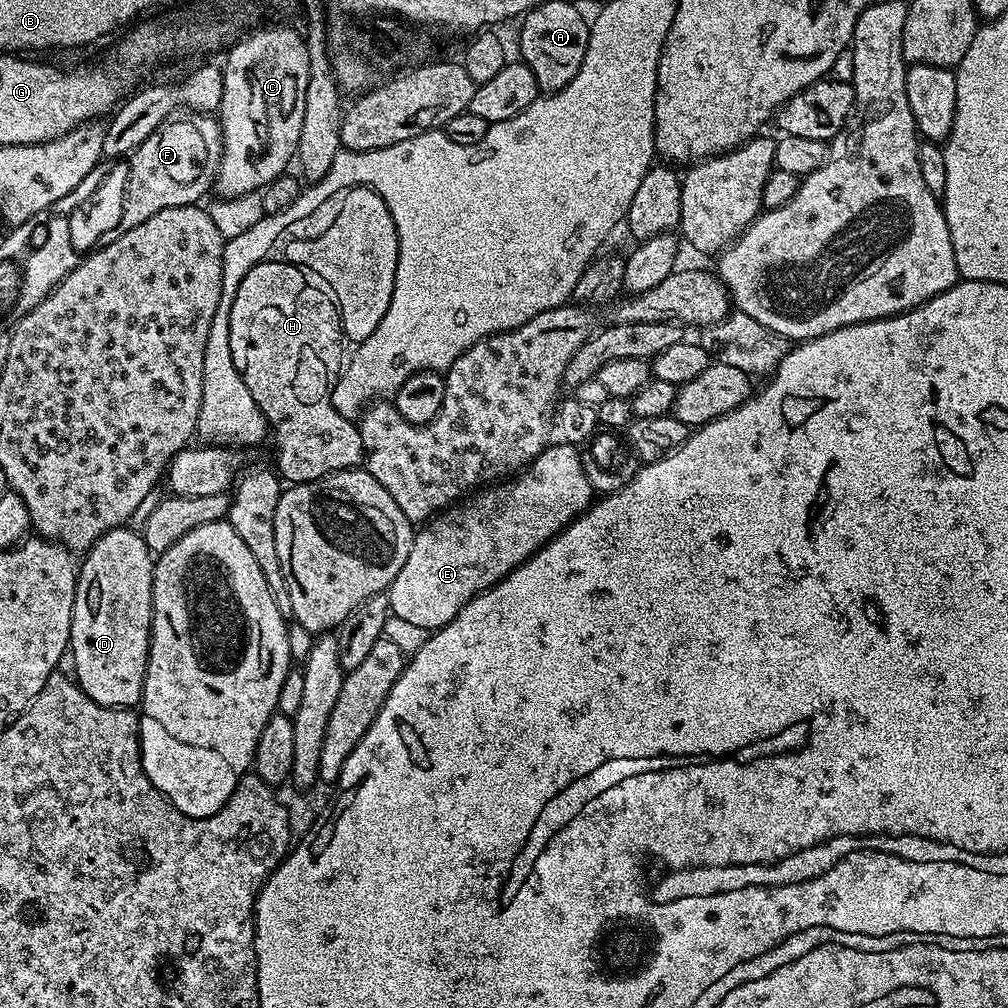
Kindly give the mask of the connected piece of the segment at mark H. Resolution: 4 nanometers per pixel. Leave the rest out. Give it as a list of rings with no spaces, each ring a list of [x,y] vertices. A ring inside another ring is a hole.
[[[269,258],[269,259],[266,259],[266,260],[264,260],[264,261],[263,261],[263,262],[262,262],[262,263],[260,263],[260,264],[259,264],[259,265],[258,265],[258,266],[254,266],[254,270],[250,270],[250,274],[246,274],[246,278],[242,278],[242,282],[241,282],[241,283],[240,283],[240,285],[239,285],[239,286],[238,286],[238,290],[237,290],[237,291],[236,291],[236,293],[235,293],[235,294],[234,294],[234,302],[233,302],[233,303],[232,303],[232,317],[231,317],[231,318],[230,318],[230,330],[231,330],[231,331],[232,331],[232,333],[231,333],[231,334],[230,334],[230,354],[231,354],[231,355],[232,355],[232,361],[233,361],[233,362],[234,362],[234,366],[235,366],[235,367],[236,367],[236,368],[237,368],[237,370],[239,370],[239,372],[241,372],[241,373],[242,373],[242,375],[243,375],[243,377],[244,377],[244,385],[245,385],[245,386],[246,386],[246,390],[250,390],[250,398],[254,398],[254,402],[255,402],[255,403],[256,403],[256,405],[257,405],[257,406],[258,406],[258,407],[260,407],[260,413],[262,413],[262,414],[263,414],[263,415],[264,415],[264,418],[265,418],[265,420],[267,420],[267,421],[268,421],[268,423],[269,423],[269,425],[270,425],[270,432],[271,432],[271,435],[272,435],[272,436],[273,436],[273,437],[274,437],[274,436],[275,436],[275,435],[276,435],[276,464],[277,464],[277,465],[276,465],[276,464],[275,464],[275,467],[276,467],[276,468],[277,468],[277,469],[278,469],[278,472],[279,472],[279,475],[280,475],[280,476],[281,476],[281,477],[283,477],[283,479],[284,479],[284,480],[285,480],[285,481],[287,481],[287,483],[288,483],[288,484],[289,484],[289,485],[293,485],[293,484],[308,484],[308,483],[310,483],[310,482],[311,482],[311,480],[317,480],[317,479],[318,479],[318,478],[322,478],[322,477],[323,477],[323,476],[329,476],[329,474],[330,474],[330,473],[331,473],[331,472],[341,472],[341,471],[342,471],[342,470],[346,470],[346,469],[347,469],[347,468],[359,468],[359,467],[361,467],[361,465],[363,465],[363,462],[364,462],[364,451],[363,451],[363,450],[362,450],[362,436],[361,436],[361,434],[360,434],[360,429],[359,429],[359,427],[357,427],[357,425],[356,425],[356,424],[355,424],[355,423],[353,423],[353,421],[350,421],[350,420],[348,420],[348,419],[346,419],[346,417],[344,417],[344,416],[343,416],[343,415],[342,415],[342,414],[338,414],[338,410],[334,410],[334,406],[333,406],[333,405],[332,405],[332,401],[331,401],[331,399],[329,399],[329,397],[328,397],[328,396],[327,396],[327,395],[324,395],[324,396],[316,396],[316,397],[314,397],[314,398],[313,398],[313,400],[304,400],[304,396],[303,396],[303,394],[302,394],[302,393],[300,393],[300,392],[299,392],[299,390],[298,390],[298,389],[296,389],[296,388],[300,388],[300,387],[302,387],[302,386],[303,386],[303,384],[304,384],[304,376],[324,376],[324,375],[326,375],[326,374],[327,374],[327,372],[328,372],[328,364],[332,364],[332,363],[334,363],[334,362],[335,362],[335,360],[336,360],[336,359],[338,359],[338,358],[339,358],[339,356],[340,356],[340,344],[341,344],[341,345],[342,345],[342,333],[341,333],[341,331],[340,331],[340,315],[339,315],[339,313],[338,313],[338,312],[337,312],[337,307],[336,307],[336,299],[335,299],[335,297],[333,297],[333,296],[331,296],[331,295],[329,295],[329,294],[328,294],[328,293],[327,293],[327,291],[326,291],[326,290],[325,290],[325,289],[324,289],[324,288],[323,288],[323,287],[321,287],[321,285],[319,285],[319,284],[317,284],[317,283],[315,283],[315,282],[313,282],[313,281],[312,281],[312,280],[311,280],[311,279],[309,279],[309,277],[308,277],[308,276],[307,276],[307,275],[305,275],[305,273],[303,273],[303,272],[302,272],[302,271],[301,271],[301,269],[300,269],[300,268],[295,268],[295,267],[294,267],[294,266],[293,266],[293,264],[289,264],[289,263],[287,263],[287,262],[285,262],[285,261],[284,261],[284,260],[283,260],[283,259],[280,259],[280,258]],[[276,376],[292,376],[292,384],[293,384],[293,386],[294,386],[294,387],[296,387],[296,388],[280,388],[280,389],[278,389],[278,390],[277,390],[277,392],[276,392]]]

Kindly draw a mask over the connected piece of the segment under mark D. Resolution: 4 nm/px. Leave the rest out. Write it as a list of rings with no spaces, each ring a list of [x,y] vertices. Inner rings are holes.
[[[128,526],[110,529],[83,553],[76,573],[74,610],[70,618],[68,647],[74,679],[90,699],[107,708],[135,709],[140,704],[150,646],[154,554],[146,546],[143,535],[130,529]]]

